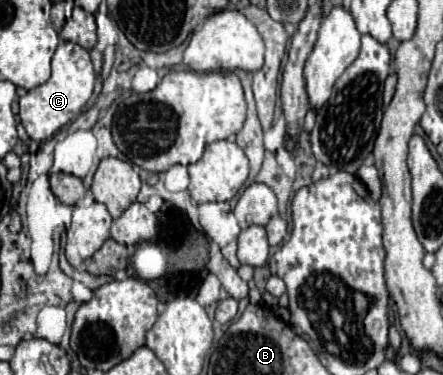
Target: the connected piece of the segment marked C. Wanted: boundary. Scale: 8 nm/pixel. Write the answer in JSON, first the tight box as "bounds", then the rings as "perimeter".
{"bounds":[20,42,96,142],"perimeter":[[[60,42],[52,56],[52,76],[48,82],[28,90],[20,98],[20,122],[26,128],[28,136],[36,142],[52,138],[64,124],[72,122],[86,106],[94,92],[96,74],[92,70],[89,51],[74,42]]]}

